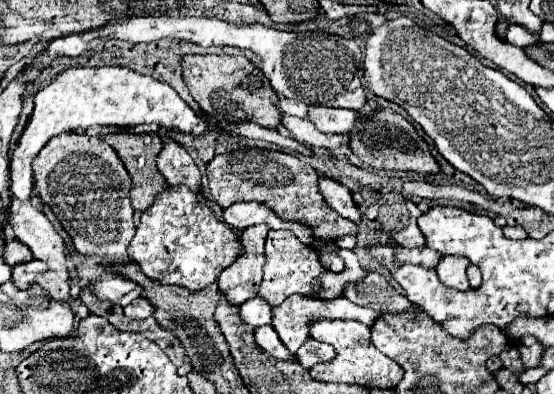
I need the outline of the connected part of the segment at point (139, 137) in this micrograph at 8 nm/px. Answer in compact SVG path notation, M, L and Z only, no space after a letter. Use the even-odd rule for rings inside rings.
M117 132L117 134L107 134L103 136L103 140L115 148L115 152L119 154L119 158L123 160L129 176L133 178L133 184L131 184L131 200L133 200L133 208L135 210L141 210L145 212L155 196L163 190L169 188L169 184L165 182L165 178L159 174L157 170L157 156L159 152L163 150L163 140L157 136L157 134L131 134L131 132Z

